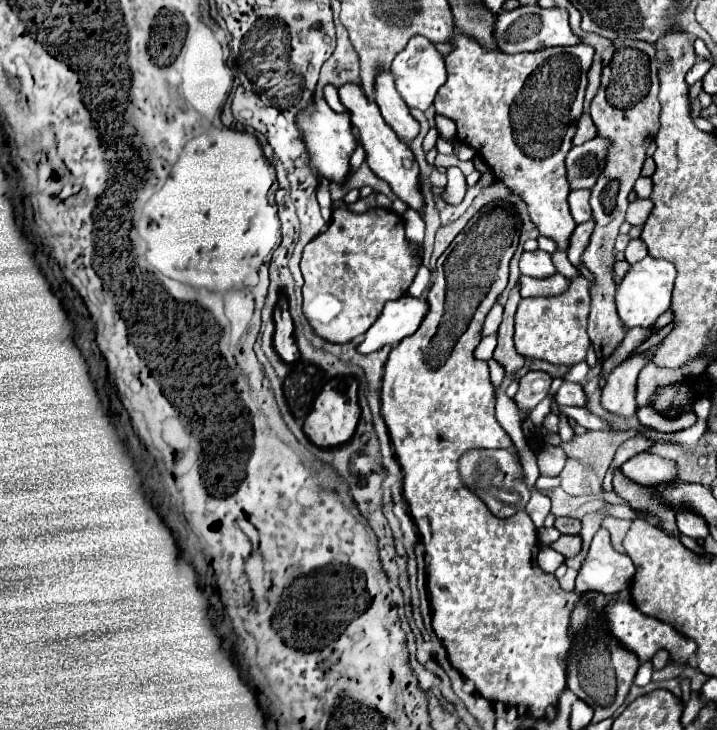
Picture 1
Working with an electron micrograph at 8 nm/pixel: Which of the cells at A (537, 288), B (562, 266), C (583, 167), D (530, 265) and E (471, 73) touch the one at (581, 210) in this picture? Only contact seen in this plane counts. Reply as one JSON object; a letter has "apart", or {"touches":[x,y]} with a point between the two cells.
{"A":"apart","B":"apart","C":{"touches":[580,188]},"D":"apart","E":{"touches":[569,208]}}

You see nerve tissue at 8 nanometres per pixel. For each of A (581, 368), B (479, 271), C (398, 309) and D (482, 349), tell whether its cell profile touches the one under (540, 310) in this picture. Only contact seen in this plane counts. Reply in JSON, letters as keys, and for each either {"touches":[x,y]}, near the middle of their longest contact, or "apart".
{"A":{"touches":[577,363]},"B":"apart","C":"apart","D":"apart"}

